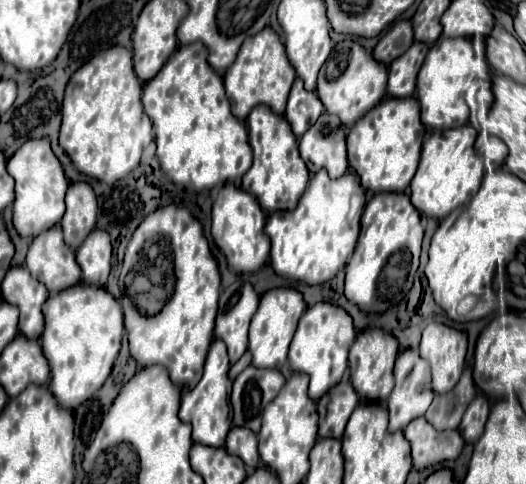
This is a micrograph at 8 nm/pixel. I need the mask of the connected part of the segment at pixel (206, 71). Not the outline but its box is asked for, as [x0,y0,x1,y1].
[142,44,250,190]

